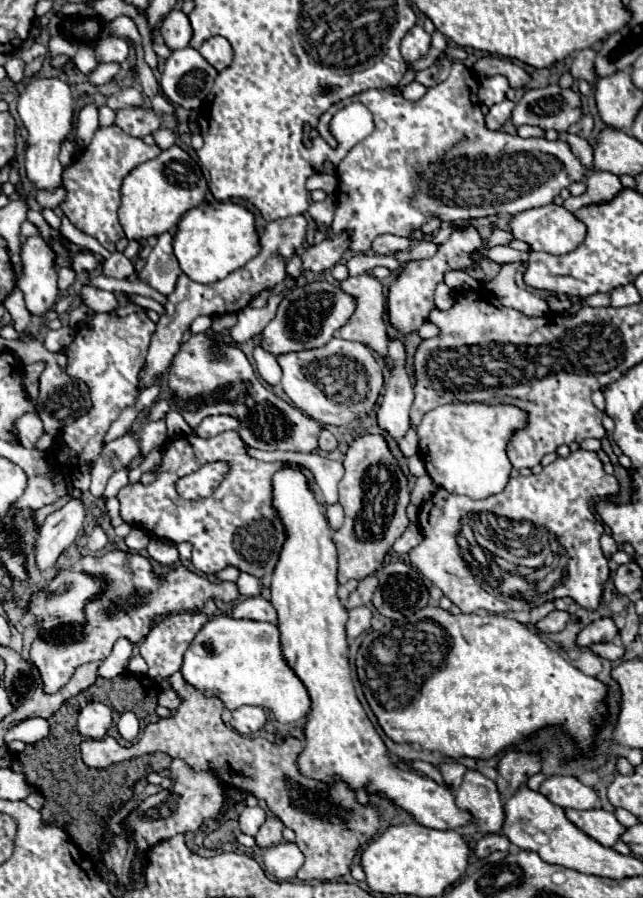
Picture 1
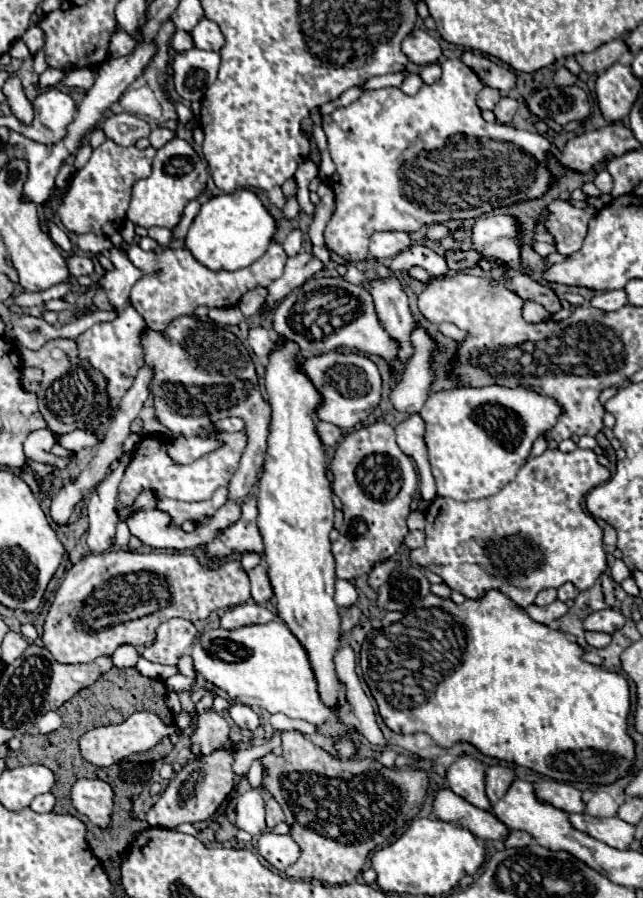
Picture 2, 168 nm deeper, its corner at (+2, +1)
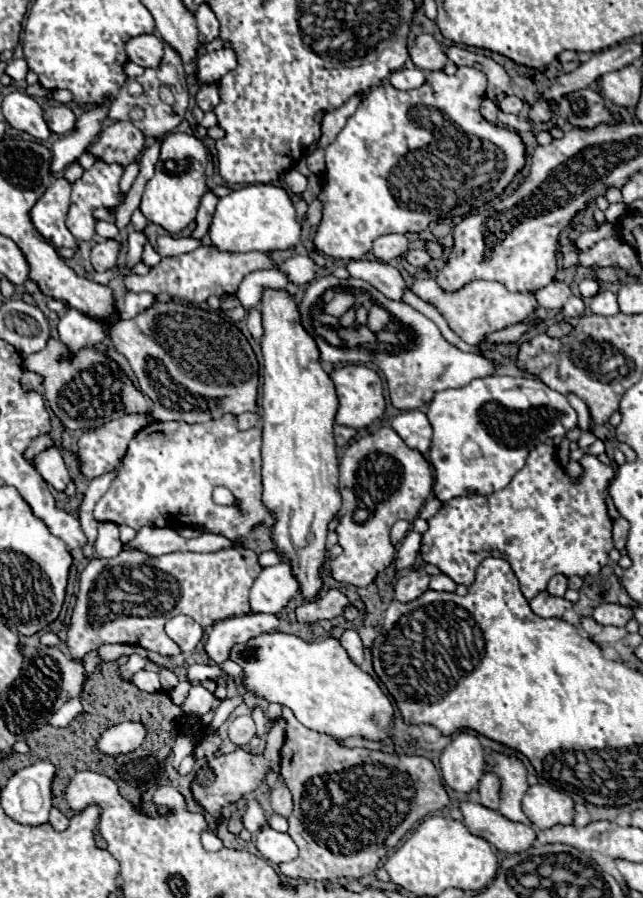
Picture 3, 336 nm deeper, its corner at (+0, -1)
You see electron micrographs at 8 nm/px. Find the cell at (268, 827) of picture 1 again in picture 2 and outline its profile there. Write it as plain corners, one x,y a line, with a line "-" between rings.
268,799
266,801
266,825
268,825
268,829
274,829
282,821
284,821
284,813
282,813
280,805
274,799

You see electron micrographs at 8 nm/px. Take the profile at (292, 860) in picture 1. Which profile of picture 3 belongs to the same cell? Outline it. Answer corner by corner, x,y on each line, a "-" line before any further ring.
262,827
256,837
256,847
270,863
284,863
298,857
298,845
292,841
288,833
274,831
272,827

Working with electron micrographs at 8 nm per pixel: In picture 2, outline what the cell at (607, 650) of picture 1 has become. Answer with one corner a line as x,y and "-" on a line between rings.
586,633
586,643
590,647
596,647
596,649
602,649
602,647
608,647
610,645
610,635
608,633

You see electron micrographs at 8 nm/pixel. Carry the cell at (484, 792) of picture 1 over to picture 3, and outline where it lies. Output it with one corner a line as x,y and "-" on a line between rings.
462,731
440,753
440,769
444,781
462,793
478,789
478,781
484,773
484,749
476,735

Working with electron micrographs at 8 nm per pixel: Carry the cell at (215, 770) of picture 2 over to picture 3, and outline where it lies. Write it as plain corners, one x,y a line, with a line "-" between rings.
278,719
278,721
272,723
272,727
268,731
268,735
266,735
266,749
260,755
252,755
246,749
236,749
234,753
220,755
220,757
208,761
196,773
196,779
192,781
192,793
200,801
200,805
208,813
216,813
222,807
226,807
230,803
236,803
244,795
248,795
254,789
258,789
262,779
270,771
280,771
280,749
282,749
282,743
284,743
284,735
286,735
286,721

